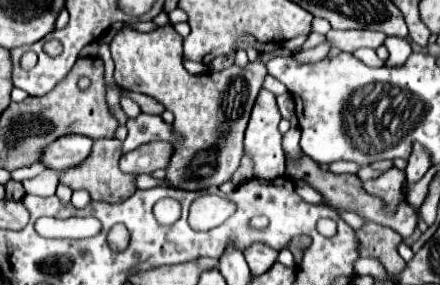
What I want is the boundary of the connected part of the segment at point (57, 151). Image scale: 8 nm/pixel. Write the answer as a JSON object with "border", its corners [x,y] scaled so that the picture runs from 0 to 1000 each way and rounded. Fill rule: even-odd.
{"border":[[[139,477],[98,519],[89,568],[116,596],[148,596],[189,568],[207,540],[211,491],[198,477]]]}

